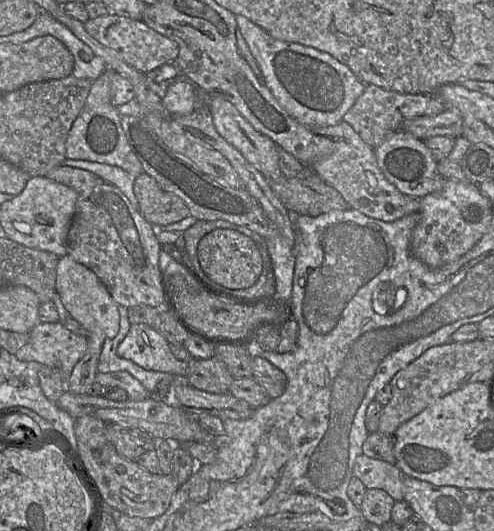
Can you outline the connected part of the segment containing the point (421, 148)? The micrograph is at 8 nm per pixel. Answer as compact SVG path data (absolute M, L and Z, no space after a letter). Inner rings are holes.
M399 130L388 136L374 151L382 173L401 193L420 199L442 188L445 179L437 171L437 161L424 141L410 133Z

